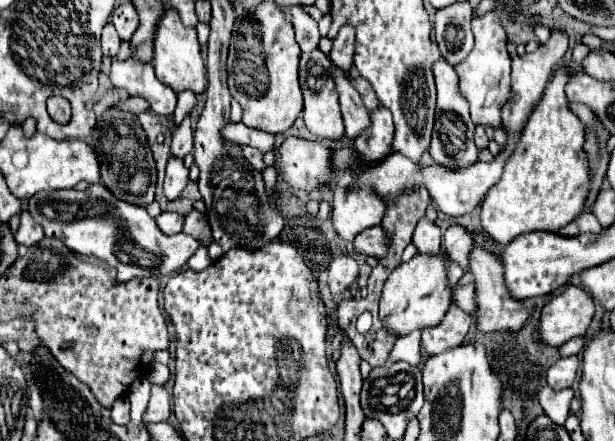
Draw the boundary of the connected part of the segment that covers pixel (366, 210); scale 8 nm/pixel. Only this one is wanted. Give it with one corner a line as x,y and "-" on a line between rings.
334,189
332,223
336,233
344,241
352,241
360,231
378,225
384,217
386,201
378,201
374,193
346,193
346,189

